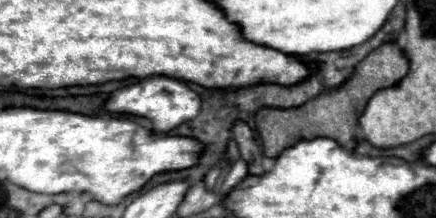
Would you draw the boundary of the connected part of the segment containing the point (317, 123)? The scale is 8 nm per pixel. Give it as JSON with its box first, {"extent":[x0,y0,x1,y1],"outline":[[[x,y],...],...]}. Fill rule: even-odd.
{"extent":[255,42,409,158],"outline":[[[397,42],[383,44],[377,50],[373,50],[367,58],[363,58],[359,62],[359,66],[355,68],[353,76],[337,90],[313,98],[307,104],[303,104],[301,108],[291,108],[291,110],[263,108],[263,110],[259,110],[255,116],[255,126],[257,126],[257,132],[263,142],[263,154],[267,154],[269,158],[277,158],[287,146],[295,146],[295,142],[299,142],[303,138],[333,138],[343,148],[353,152],[353,148],[357,146],[357,140],[355,140],[357,120],[359,120],[361,112],[365,110],[367,100],[375,92],[383,90],[383,88],[391,88],[397,82],[401,82],[407,76],[407,70],[409,70],[407,58],[401,54]]]}

